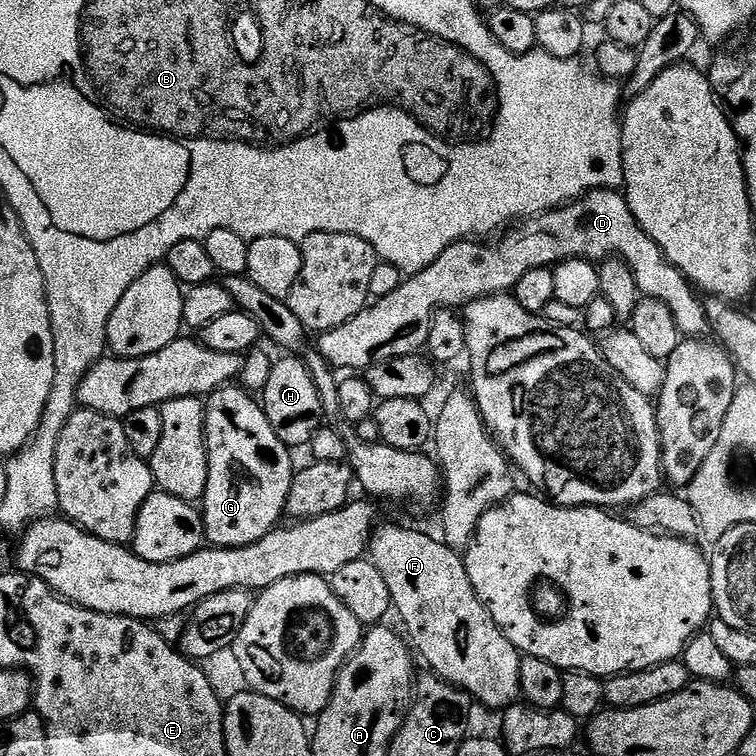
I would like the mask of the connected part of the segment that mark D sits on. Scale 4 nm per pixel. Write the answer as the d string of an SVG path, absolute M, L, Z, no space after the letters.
M600 188L596 192L587 192L562 208L553 208L541 216L523 221L515 230L505 231L500 238L493 248L487 248L484 245L487 243L471 239L459 240L442 250L442 254L438 254L430 266L411 273L401 282L394 294L369 303L367 308L350 318L350 322L329 332L319 333L318 351L322 358L336 370L367 370L395 356L411 356L425 347L429 321L437 309L460 310L484 296L511 293L518 278L535 268L552 268L564 260L603 262L617 254L632 271L641 297L660 300L670 310L681 337L700 338L709 331L697 289L689 284L684 275L664 257L659 246L636 225L628 199L619 191Z

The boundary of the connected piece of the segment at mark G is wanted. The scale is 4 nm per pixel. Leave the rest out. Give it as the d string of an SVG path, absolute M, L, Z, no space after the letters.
M225 386L207 397L204 405L204 441L208 447L208 481L202 501L206 540L213 548L241 548L258 542L281 523L294 471L291 454L274 434L261 401L243 386Z

